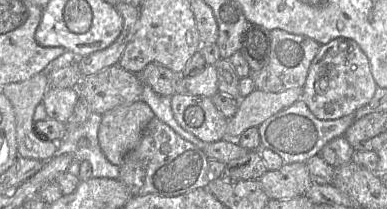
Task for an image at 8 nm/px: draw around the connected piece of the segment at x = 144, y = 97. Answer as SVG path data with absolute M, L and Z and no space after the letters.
M142 82L141 100L144 101L153 111L154 116L170 126L178 135L184 140L191 142L196 147L204 152L204 149L209 143L204 142L194 136L193 134L185 131L175 120L171 109L170 97L161 96L154 92L152 88L146 83Z

